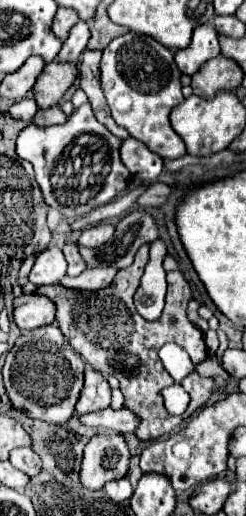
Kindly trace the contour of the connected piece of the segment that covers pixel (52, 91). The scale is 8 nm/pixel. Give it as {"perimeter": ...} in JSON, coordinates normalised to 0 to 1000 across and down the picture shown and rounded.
{"perimeter":[[[215,118],[207,126],[183,126],[175,141],[159,145],[134,176],[142,176],[142,196],[159,211],[215,207],[248,196],[264,176],[297,165],[313,149],[313,126],[305,122],[240,122]]]}

